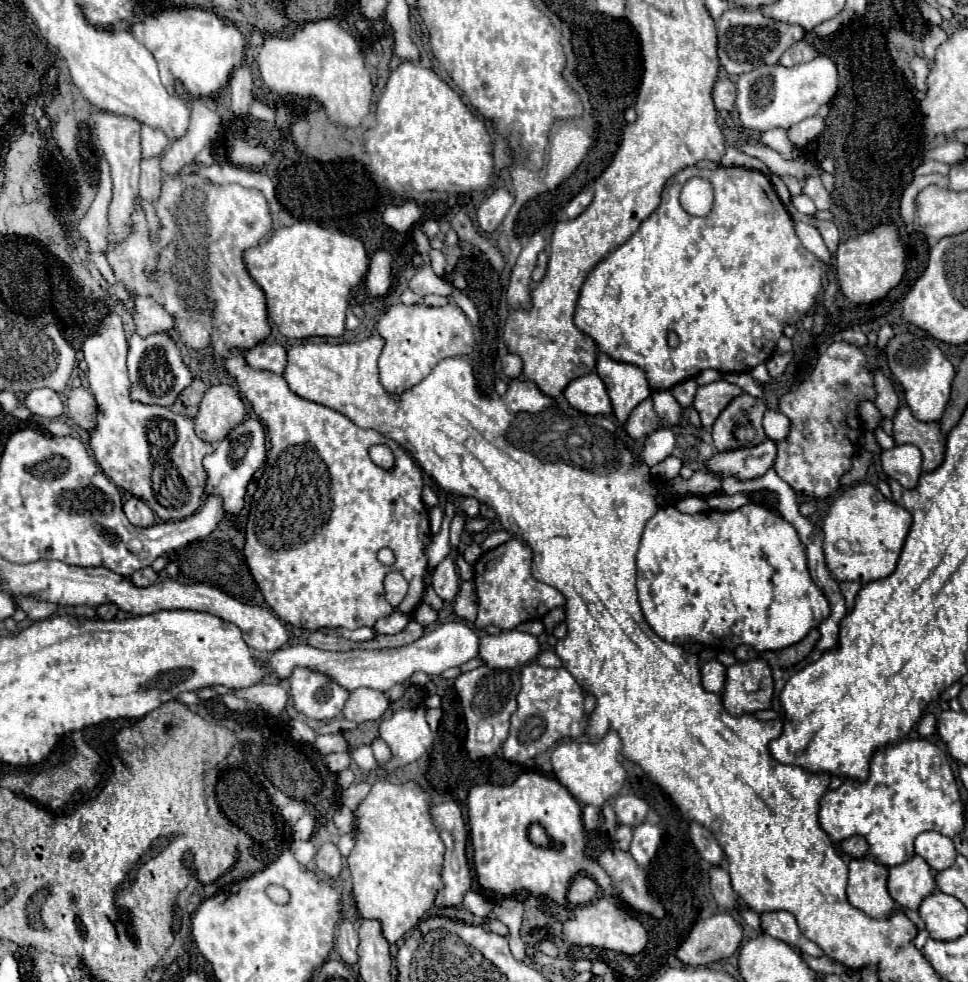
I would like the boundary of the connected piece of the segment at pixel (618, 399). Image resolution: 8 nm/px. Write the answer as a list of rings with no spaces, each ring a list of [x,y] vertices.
[[[600,352],[596,372],[606,384],[606,390],[614,406],[614,414],[622,424],[626,422],[630,410],[650,396],[646,372],[634,364],[616,362]]]

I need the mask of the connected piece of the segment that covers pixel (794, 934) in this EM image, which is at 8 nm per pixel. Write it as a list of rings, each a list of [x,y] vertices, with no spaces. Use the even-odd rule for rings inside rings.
[[[768,912],[768,914],[762,914],[760,918],[762,918],[762,928],[766,934],[770,934],[778,940],[784,940],[792,946],[798,946],[802,952],[806,952],[810,956],[822,956],[824,954],[812,940],[808,940],[800,932],[796,918],[790,912]]]

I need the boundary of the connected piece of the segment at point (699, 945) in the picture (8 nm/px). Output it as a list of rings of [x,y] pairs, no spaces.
[[[716,914],[698,922],[688,940],[678,948],[678,960],[688,966],[706,966],[730,958],[742,942],[742,926],[728,914]]]

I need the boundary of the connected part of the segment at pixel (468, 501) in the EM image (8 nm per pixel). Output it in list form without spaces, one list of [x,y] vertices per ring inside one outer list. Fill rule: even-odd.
[[[464,498],[464,500],[460,502],[460,508],[462,508],[462,512],[464,512],[468,518],[476,518],[480,504],[478,504],[476,498]]]

